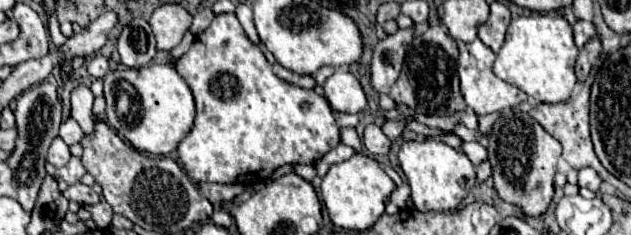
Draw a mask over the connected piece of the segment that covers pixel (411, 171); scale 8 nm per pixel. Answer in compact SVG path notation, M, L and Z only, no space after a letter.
M404 140L398 152L400 166L408 178L408 184L412 188L412 200L414 208L420 212L428 210L440 210L448 212L454 210L468 192L476 186L476 170L474 164L468 160L468 156L452 146L448 146L442 140Z

